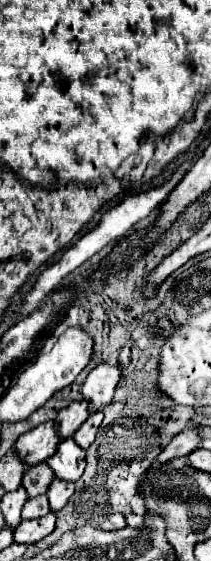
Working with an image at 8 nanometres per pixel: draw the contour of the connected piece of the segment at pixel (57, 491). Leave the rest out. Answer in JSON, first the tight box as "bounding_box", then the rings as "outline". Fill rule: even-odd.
{"bounding_box":[47,477,73,513],"outline":[[[55,477],[55,479],[51,481],[49,491],[47,491],[51,511],[55,511],[55,513],[61,511],[61,509],[67,505],[67,501],[69,501],[71,495],[73,495],[73,483],[67,483],[65,479]]]}

